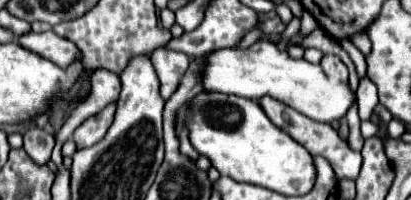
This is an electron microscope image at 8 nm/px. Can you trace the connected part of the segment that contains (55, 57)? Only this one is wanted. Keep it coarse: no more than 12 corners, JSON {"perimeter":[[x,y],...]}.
{"perimeter":[[53,30],[19,36],[19,44],[65,68],[81,58],[73,42]]}

